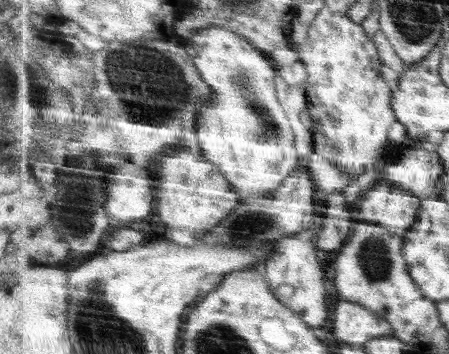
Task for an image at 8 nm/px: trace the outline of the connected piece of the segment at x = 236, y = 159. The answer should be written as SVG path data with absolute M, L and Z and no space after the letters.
M208 27L194 33L184 40L187 52L196 62L199 73L213 88L215 95L209 105L203 106L199 114L197 134L200 134L200 146L204 156L208 157L220 170L228 176L228 180L236 186L240 196L245 200L254 197L266 197L278 190L288 176L298 170L300 154L296 150L297 136L291 125L290 117L278 100L278 70L270 56L247 37L232 29Z

